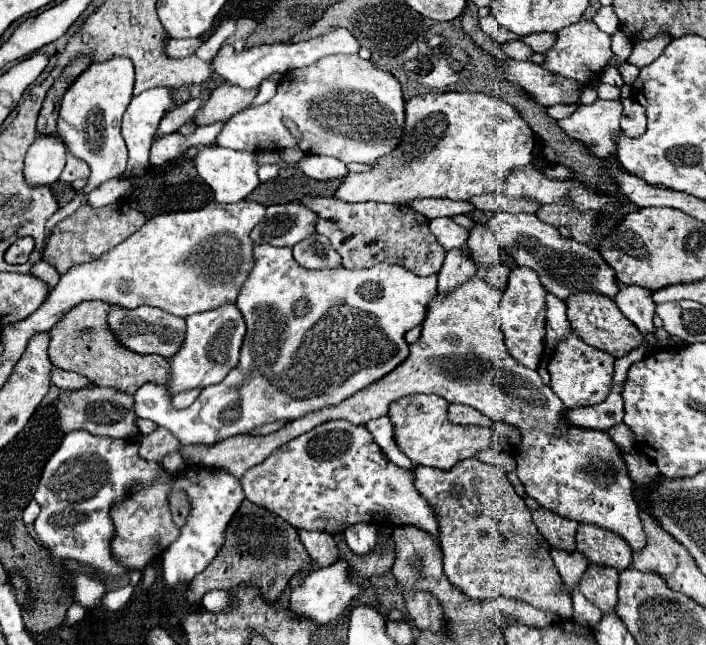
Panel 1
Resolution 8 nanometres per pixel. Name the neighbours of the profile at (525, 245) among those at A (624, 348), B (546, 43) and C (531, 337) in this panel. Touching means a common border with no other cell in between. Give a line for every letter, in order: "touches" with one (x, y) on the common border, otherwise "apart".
A: touches (590, 292)
B: apart
C: touches (537, 275)

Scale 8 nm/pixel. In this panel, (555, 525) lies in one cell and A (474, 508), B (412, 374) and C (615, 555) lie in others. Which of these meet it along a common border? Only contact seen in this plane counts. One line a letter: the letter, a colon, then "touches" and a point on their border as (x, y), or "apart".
A: touches (539, 530)
B: touches (560, 514)
C: touches (575, 536)

